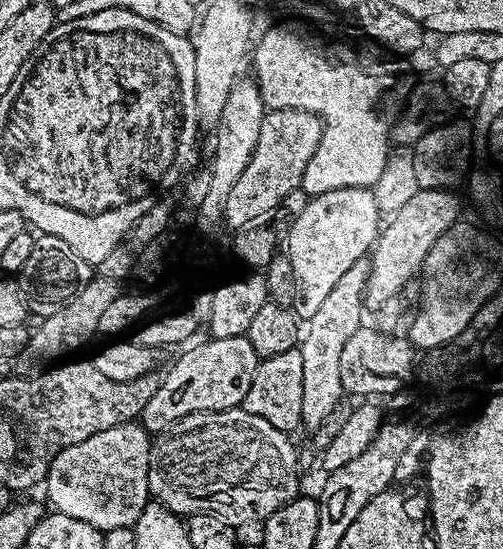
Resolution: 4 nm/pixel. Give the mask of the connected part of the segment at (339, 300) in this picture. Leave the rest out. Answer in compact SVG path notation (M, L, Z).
M367 259L354 262L342 278L338 278L334 290L326 294L322 306L303 325L298 351L302 354L302 421L305 425L319 429L328 423L332 413L337 411L340 396L345 395L342 387L342 374L338 374L338 362L350 334L362 326L360 315L366 312L368 275L372 269Z

